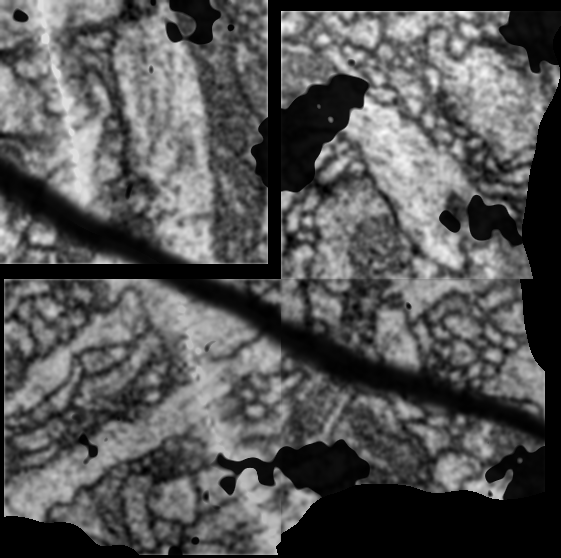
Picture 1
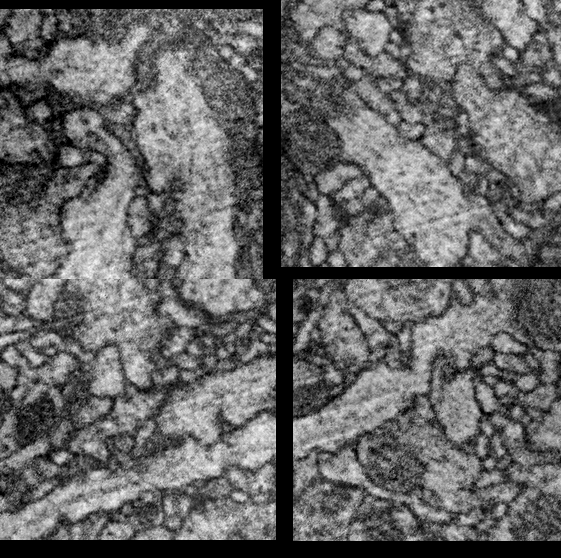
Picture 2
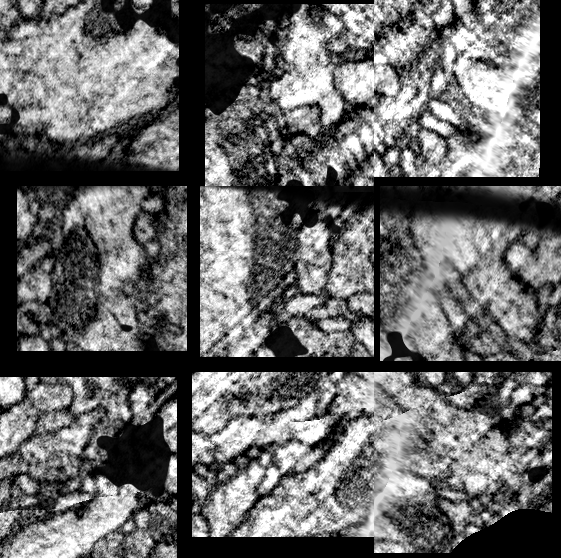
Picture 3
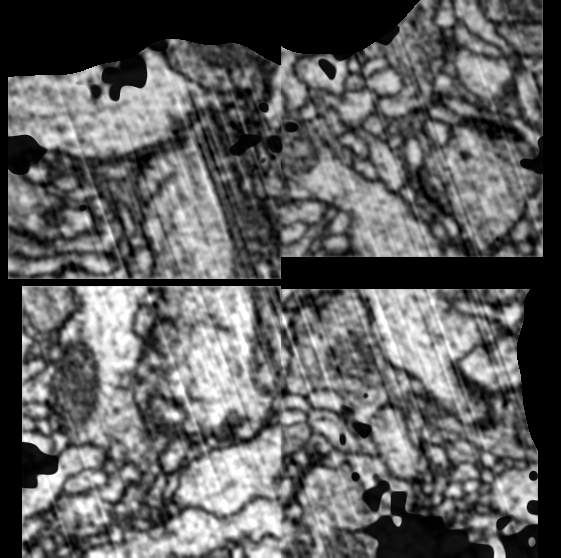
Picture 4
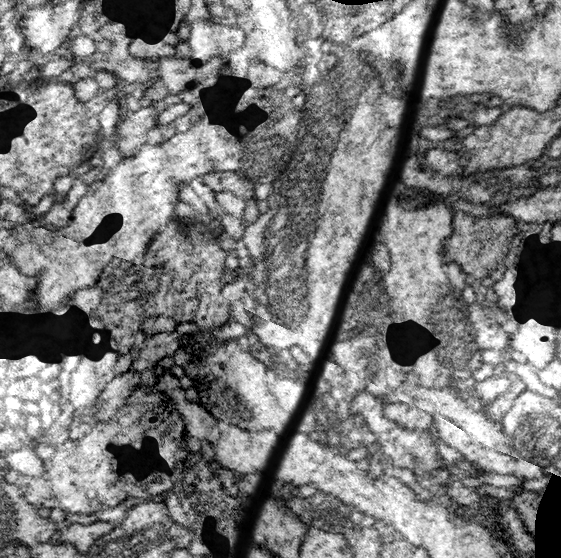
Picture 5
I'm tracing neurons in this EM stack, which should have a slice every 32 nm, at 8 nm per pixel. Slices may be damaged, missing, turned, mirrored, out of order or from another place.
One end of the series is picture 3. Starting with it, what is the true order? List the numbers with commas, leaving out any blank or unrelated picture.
3, 4, 5, 1, 2

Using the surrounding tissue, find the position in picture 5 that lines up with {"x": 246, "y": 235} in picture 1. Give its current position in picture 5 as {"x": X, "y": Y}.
{"x": 276, "y": 299}

